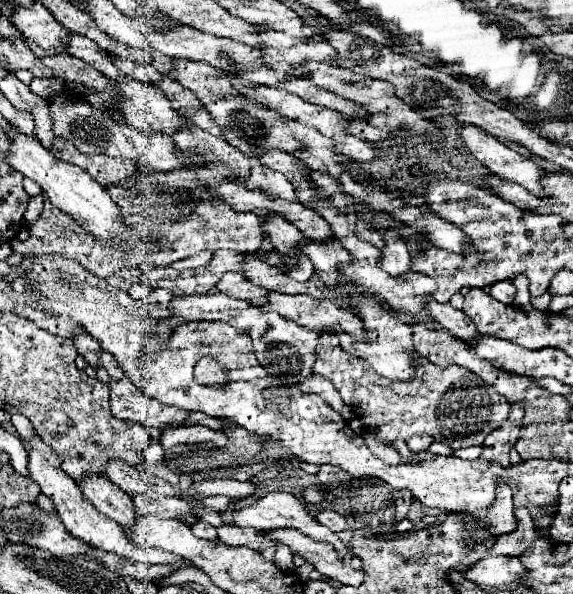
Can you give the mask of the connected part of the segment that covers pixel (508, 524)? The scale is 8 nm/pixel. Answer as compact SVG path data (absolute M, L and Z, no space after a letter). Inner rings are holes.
M498 481L496 487L496 495L494 495L494 503L488 507L486 517L476 519L478 527L484 527L490 531L490 535L500 537L504 533L512 533L516 531L518 519L512 513L512 493L510 487L504 481Z

